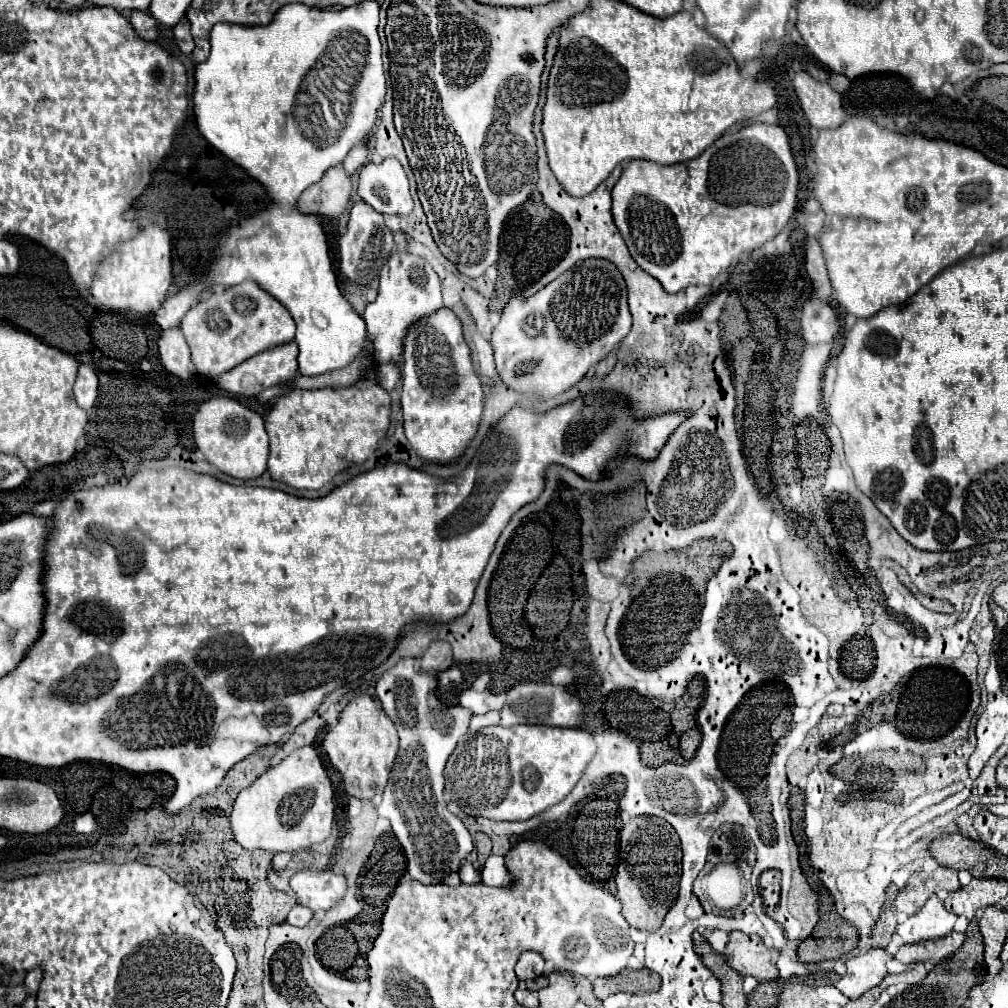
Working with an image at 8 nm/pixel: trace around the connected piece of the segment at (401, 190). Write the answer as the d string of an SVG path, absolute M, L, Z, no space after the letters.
M397 158L363 166L357 194L381 214L409 214L413 210L409 180Z

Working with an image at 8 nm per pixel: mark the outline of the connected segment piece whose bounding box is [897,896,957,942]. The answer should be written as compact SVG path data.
M931 896L917 914L909 916L903 924L897 926L897 934L903 938L903 942L939 938L953 930L955 920L957 916L945 910L943 902L937 896Z

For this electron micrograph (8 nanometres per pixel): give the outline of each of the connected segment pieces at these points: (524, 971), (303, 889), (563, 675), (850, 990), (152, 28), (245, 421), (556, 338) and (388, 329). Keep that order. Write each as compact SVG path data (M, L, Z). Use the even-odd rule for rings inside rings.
M535 952L521 954L521 958L515 966L515 974L519 980L533 980L533 978L541 976L543 974L543 958Z
M301 870L291 878L291 890L299 904L311 910L329 910L345 894L345 876L333 870Z
M557 666L557 668L553 668L551 674L549 674L551 684L563 684L563 686L567 686L567 684L573 682L573 678L575 678L575 674L573 674L573 670L567 668L567 666Z
M871 948L863 954L857 954L847 960L847 972L841 976L841 980L835 984L847 998L861 996L869 988L877 986L885 974L887 966L885 960L889 958L889 952L885 948Z
M131 12L131 24L141 38L145 40L157 38L157 22L149 12Z
M217 396L215 402L205 402L193 416L193 438L205 458L221 472L235 478L259 478L267 470L269 438L265 422L257 412L241 406L237 400Z
M589 258L579 262L565 274L561 274L557 280L541 288L537 294L523 300L511 298L507 302L500 322L491 335L495 367L499 372L499 378L509 388L529 398L547 400L575 386L587 374L589 368L601 362L623 342L629 330L631 330L631 314L627 308L627 288L621 274L611 262Z
M409 252L391 254L389 262L379 272L379 294L375 302L365 306L363 312L367 334L371 336L375 348L375 362L395 364L397 368L401 368L403 342L409 326L413 326L421 318L427 318L429 314L435 314L439 308L443 308L441 282L431 264Z

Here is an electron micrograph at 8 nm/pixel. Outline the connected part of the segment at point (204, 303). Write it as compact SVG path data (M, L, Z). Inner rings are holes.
M243 282L201 300L183 316L181 330L191 348L191 362L197 372L213 380L247 358L289 344L295 338L295 322L291 314L269 292L257 286L257 282ZM237 330L243 330L243 334Z

